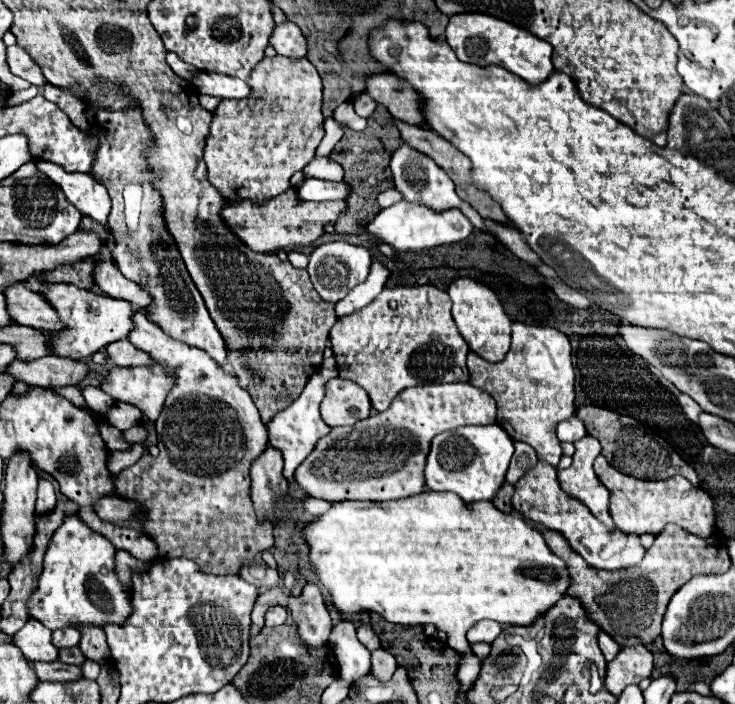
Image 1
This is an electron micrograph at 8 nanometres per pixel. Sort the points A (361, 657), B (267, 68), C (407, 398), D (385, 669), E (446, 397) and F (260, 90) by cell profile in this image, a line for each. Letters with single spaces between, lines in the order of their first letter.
A
B F
C E
D

